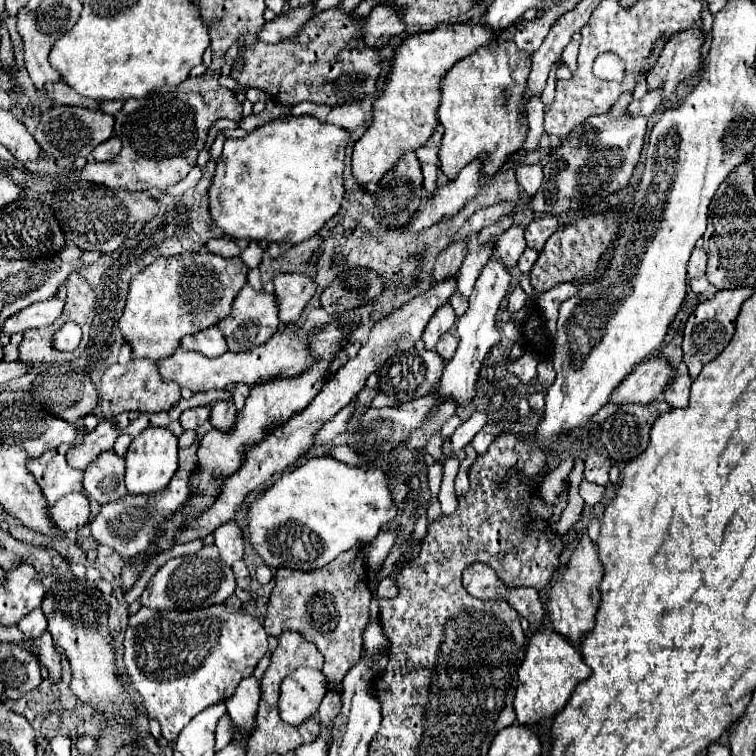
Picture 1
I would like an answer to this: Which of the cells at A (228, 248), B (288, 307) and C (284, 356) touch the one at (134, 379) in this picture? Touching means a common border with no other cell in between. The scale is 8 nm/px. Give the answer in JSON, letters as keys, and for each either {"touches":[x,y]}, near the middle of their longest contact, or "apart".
{"A":"apart","B":"apart","C":{"touches":[162,380]}}

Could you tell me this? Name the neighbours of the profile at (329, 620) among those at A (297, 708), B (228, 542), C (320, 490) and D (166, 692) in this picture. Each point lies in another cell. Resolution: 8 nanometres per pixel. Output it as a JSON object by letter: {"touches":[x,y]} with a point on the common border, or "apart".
{"A":{"touches":[325,676]},"B":"apart","C":{"touches":[323,565]},"D":{"touches":[263,627]}}

